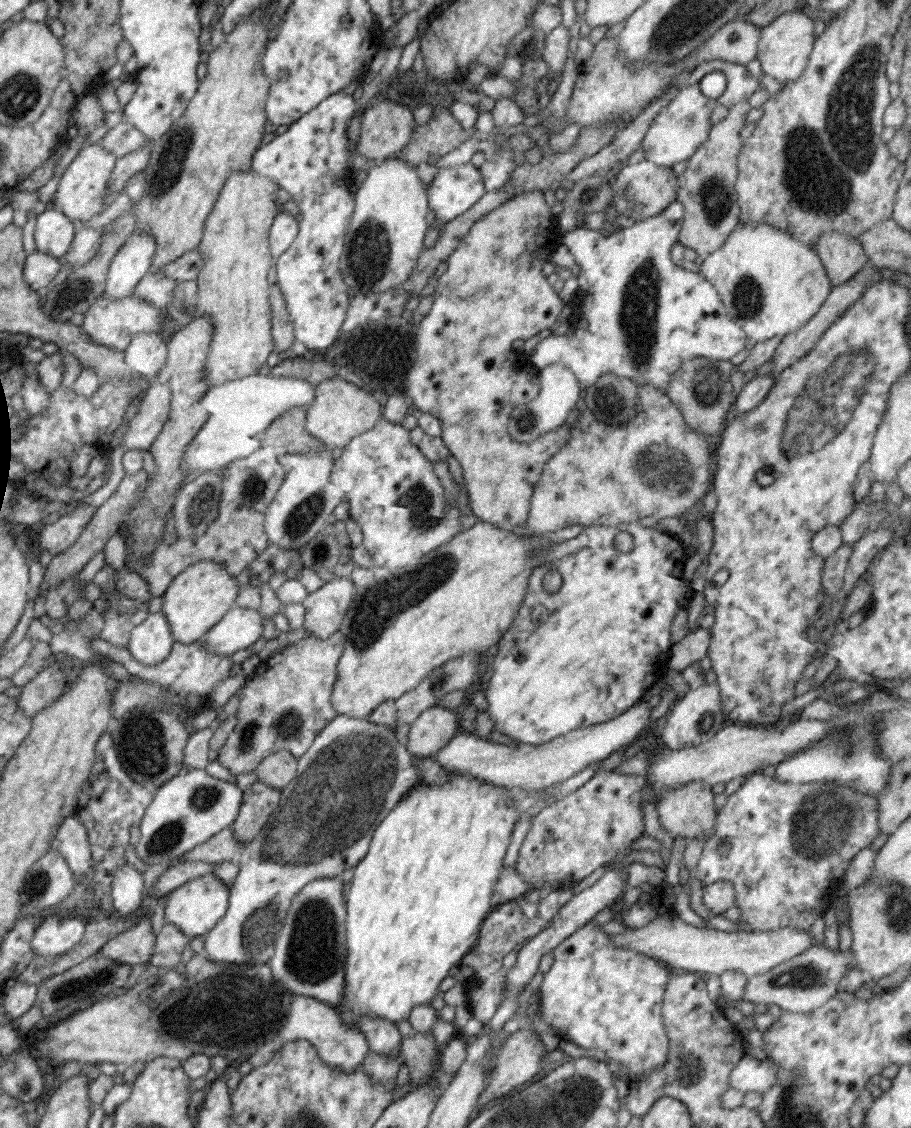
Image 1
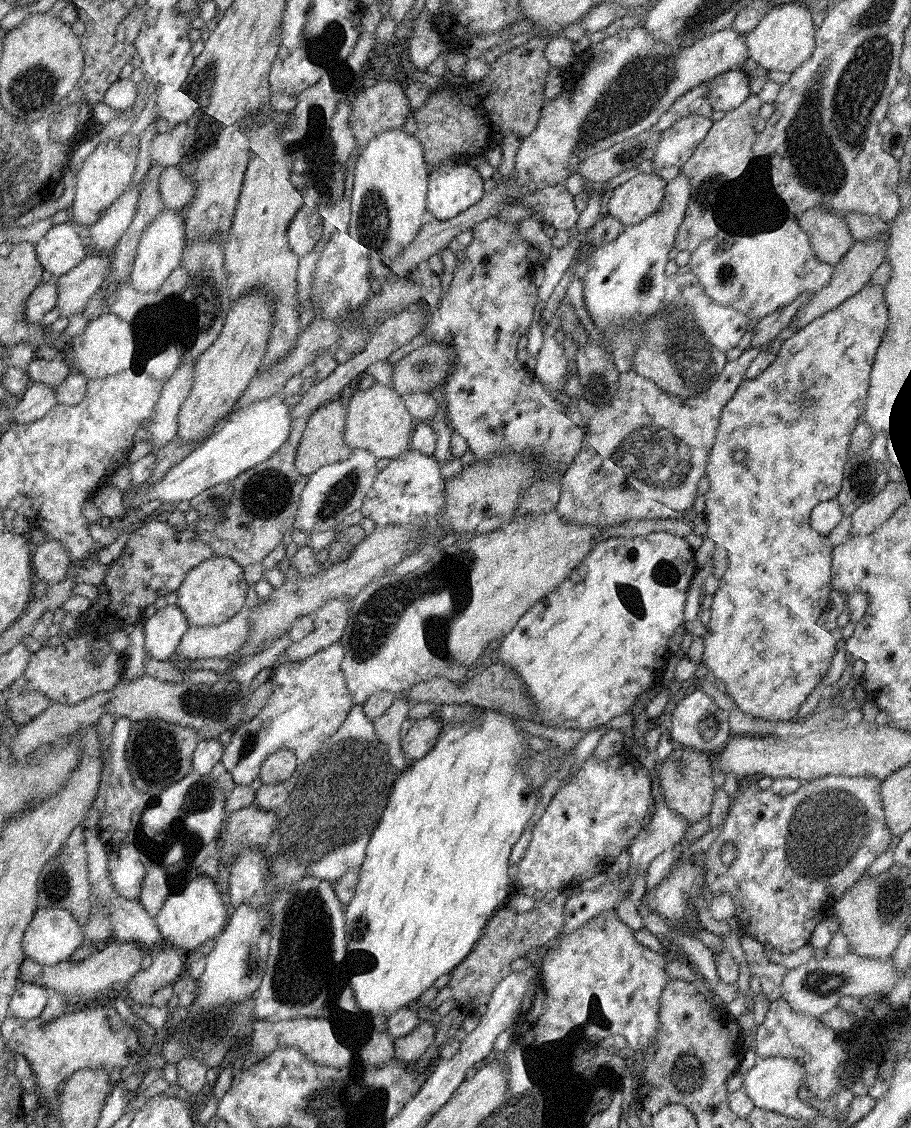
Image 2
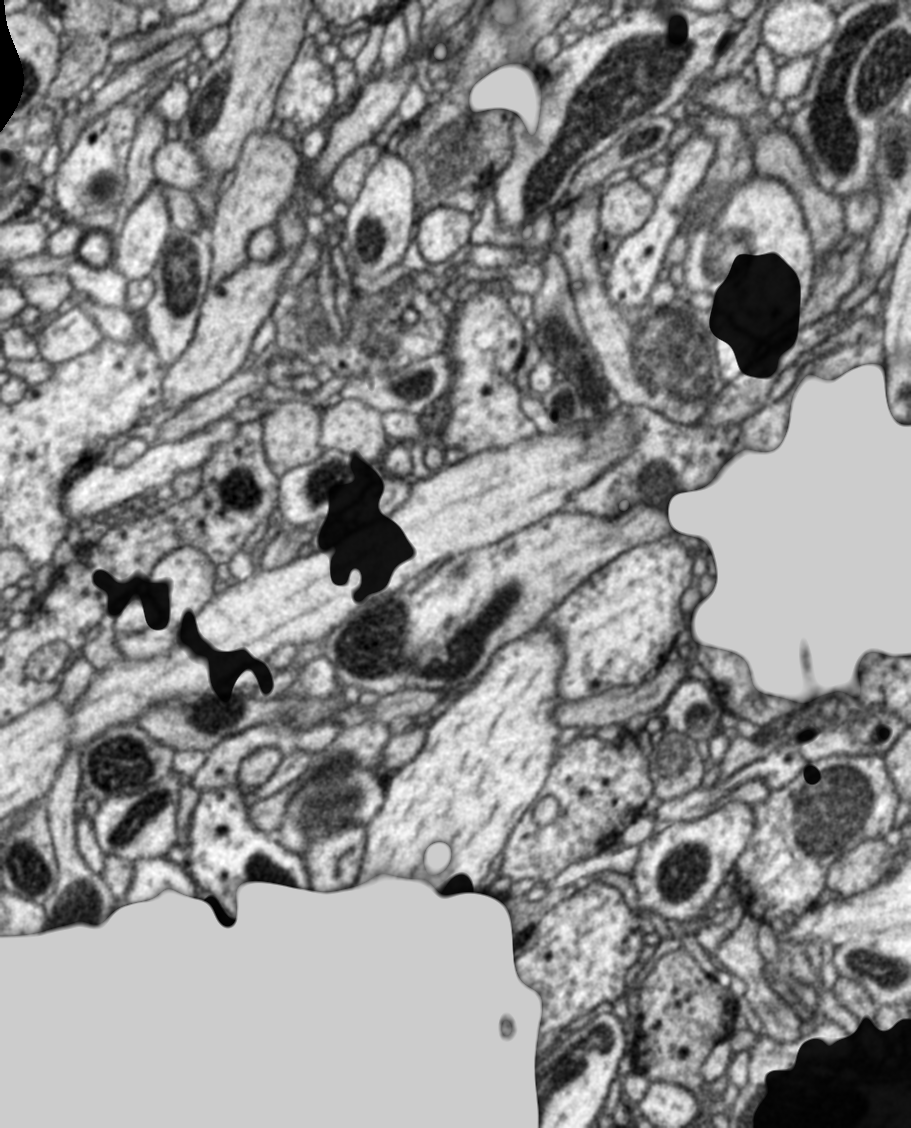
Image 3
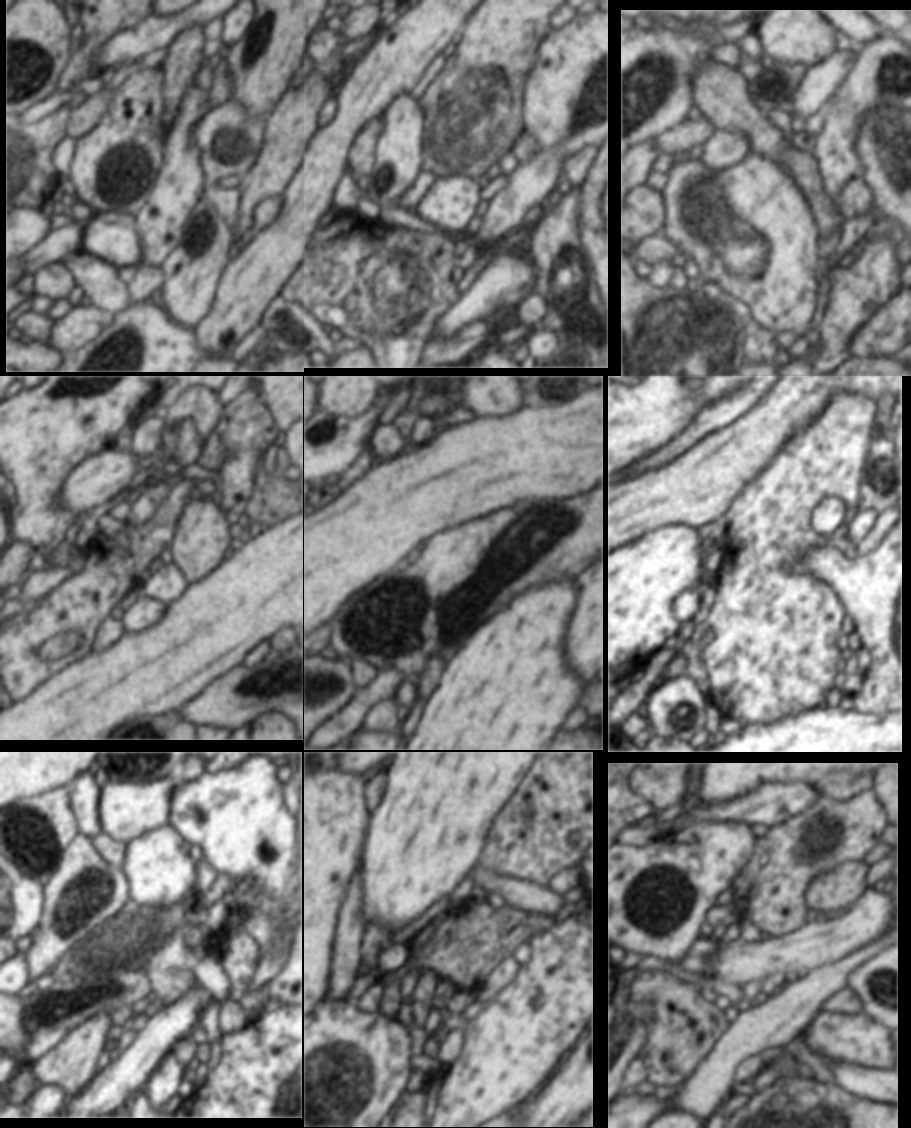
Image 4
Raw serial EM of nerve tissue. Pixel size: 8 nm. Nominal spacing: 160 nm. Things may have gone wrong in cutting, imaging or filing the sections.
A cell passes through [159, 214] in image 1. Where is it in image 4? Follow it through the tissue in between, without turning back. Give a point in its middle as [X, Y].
[292, 2]

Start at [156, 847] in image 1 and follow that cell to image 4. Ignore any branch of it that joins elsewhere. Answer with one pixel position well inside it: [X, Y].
[126, 811]

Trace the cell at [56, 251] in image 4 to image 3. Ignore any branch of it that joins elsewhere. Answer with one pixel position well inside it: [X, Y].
[64, 242]

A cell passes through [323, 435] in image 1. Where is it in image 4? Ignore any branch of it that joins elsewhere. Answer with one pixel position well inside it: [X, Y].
[349, 387]

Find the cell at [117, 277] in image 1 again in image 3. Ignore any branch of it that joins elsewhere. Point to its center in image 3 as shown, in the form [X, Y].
[136, 251]

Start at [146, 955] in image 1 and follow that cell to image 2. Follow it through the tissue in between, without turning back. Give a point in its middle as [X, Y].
[118, 963]

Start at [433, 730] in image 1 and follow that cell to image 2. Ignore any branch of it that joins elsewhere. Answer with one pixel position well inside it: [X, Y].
[422, 738]

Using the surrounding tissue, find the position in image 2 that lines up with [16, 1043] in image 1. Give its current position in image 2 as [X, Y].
[20, 1056]

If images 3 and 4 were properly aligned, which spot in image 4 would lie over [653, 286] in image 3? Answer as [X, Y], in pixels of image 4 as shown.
[680, 284]

